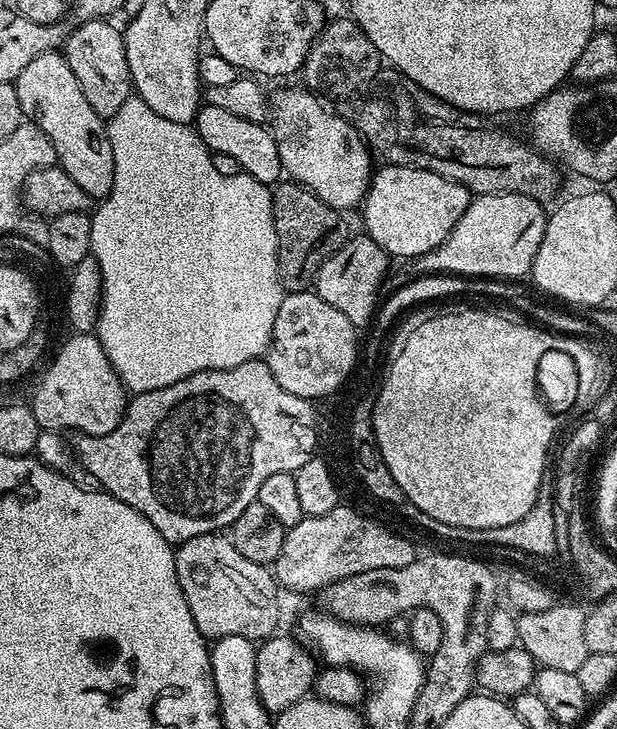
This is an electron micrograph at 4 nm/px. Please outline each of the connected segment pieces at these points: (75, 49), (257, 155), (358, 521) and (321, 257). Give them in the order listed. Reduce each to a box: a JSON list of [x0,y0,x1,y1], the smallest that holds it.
[[62,20,133,118],[194,103,281,186],[274,506,418,594],[272,182,350,292]]

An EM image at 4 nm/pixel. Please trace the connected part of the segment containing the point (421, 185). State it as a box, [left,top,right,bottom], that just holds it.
[363,164,474,258]

